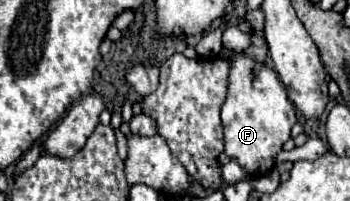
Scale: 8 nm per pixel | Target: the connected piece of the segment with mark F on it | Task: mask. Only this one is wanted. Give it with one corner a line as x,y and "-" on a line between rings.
222,49
220,55
230,65
228,97
222,107
224,153
236,159
250,173
250,179
256,179
274,167
276,153
290,139
290,129
298,121
296,109
272,67
258,63
244,51

